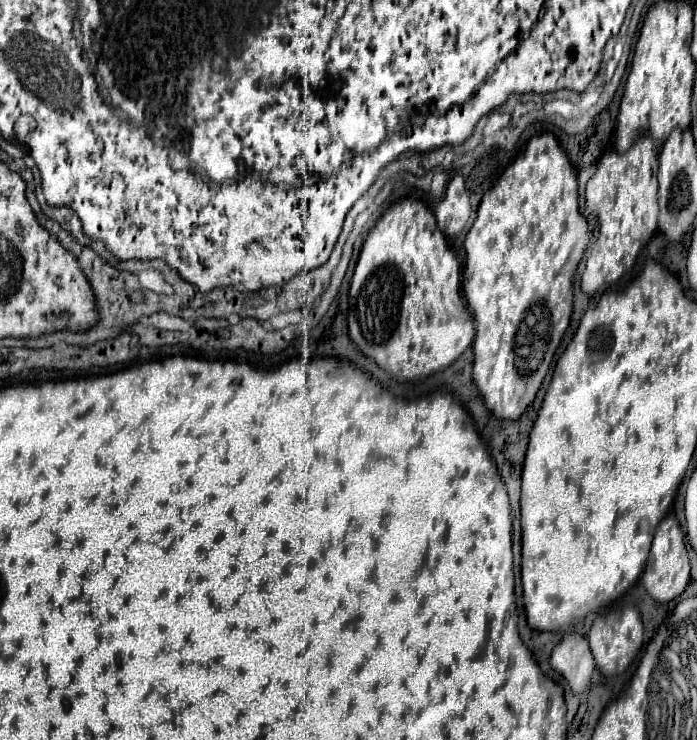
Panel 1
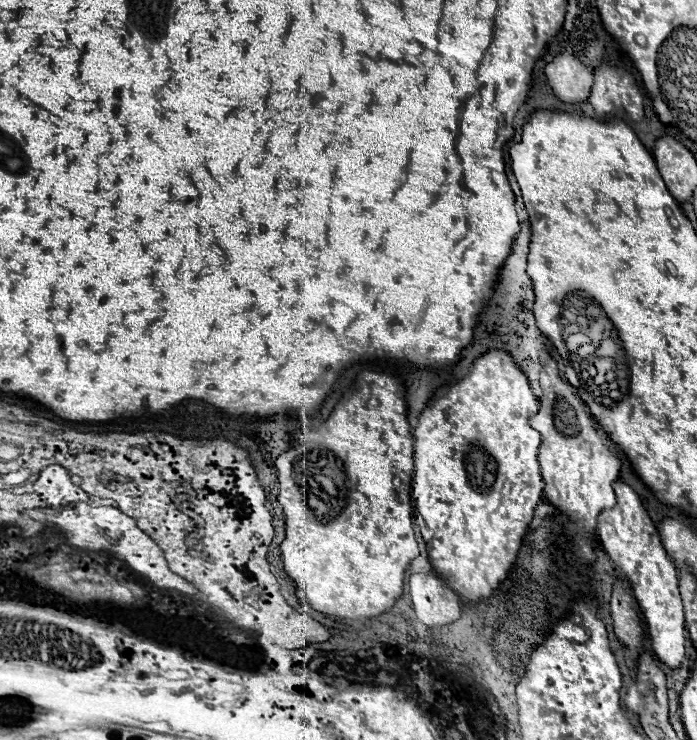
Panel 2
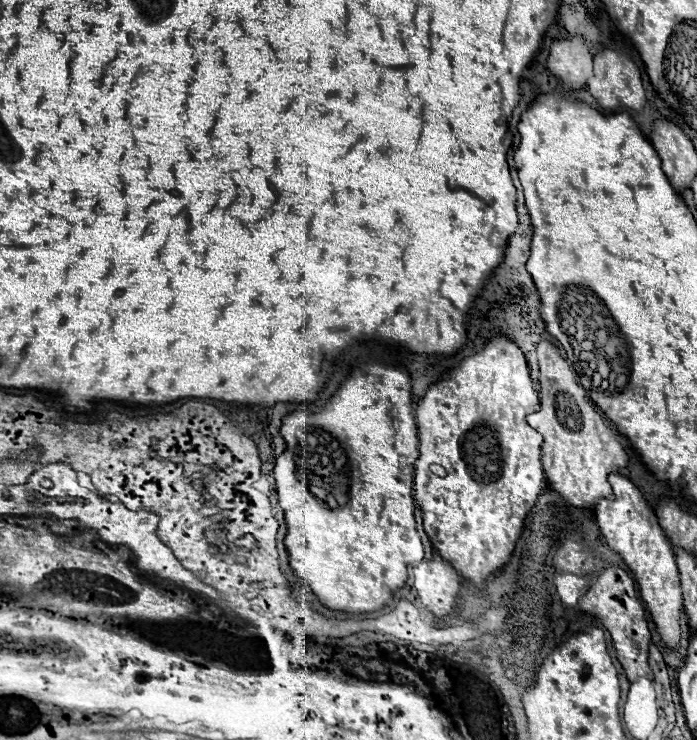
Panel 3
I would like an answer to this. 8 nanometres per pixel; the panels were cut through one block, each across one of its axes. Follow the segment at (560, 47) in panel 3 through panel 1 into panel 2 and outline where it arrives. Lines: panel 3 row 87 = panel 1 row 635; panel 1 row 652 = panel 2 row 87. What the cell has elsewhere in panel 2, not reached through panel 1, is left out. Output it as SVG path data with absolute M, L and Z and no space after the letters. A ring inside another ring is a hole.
M558 54L550 64L546 64L546 76L558 100L566 104L588 100L592 88L592 72L572 54Z

